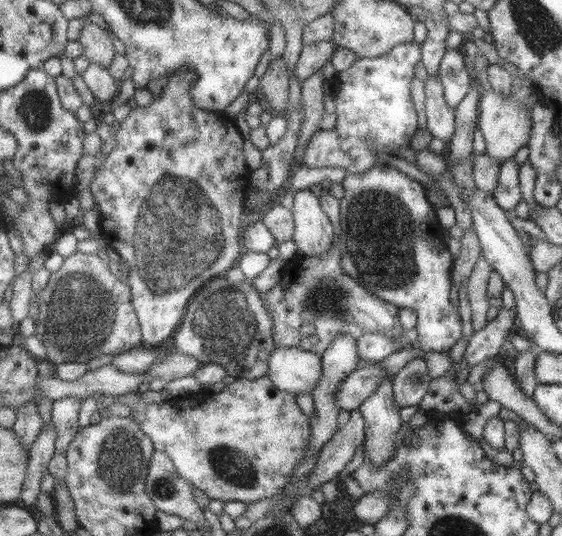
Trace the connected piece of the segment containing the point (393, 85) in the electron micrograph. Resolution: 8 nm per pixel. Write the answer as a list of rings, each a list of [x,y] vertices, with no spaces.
[[[402,42],[378,58],[357,58],[352,64],[337,72],[329,81],[336,124],[332,130],[318,130],[308,138],[300,164],[308,168],[338,167],[348,175],[360,175],[376,164],[376,155],[407,145],[417,129],[417,116],[410,99],[410,83],[414,78],[414,66],[421,59],[420,44]]]

